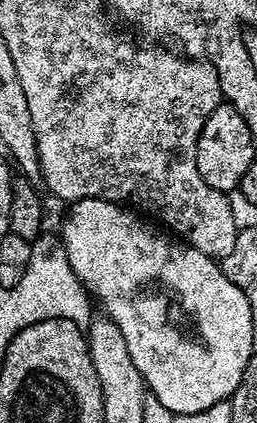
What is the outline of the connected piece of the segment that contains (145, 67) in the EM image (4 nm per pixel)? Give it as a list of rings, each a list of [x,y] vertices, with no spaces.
[[[141,51],[139,61],[141,65],[133,65],[133,71],[139,71],[139,75],[151,83],[139,83],[131,89],[131,93],[119,95],[119,101],[99,101],[93,97],[95,93],[83,93],[79,99],[71,101],[61,99],[57,95],[57,87],[53,93],[51,83],[47,83],[45,89],[22,84],[30,108],[44,188],[49,188],[64,203],[79,199],[103,199],[132,207],[150,218],[158,217],[166,225],[164,228],[174,229],[169,231],[179,235],[185,244],[214,259],[223,258],[231,247],[235,247],[239,231],[231,219],[228,196],[218,189],[212,189],[199,175],[197,166],[197,140],[201,128],[211,111],[215,111],[215,107],[223,101],[217,73],[207,63],[192,65],[189,61],[151,51]]]

